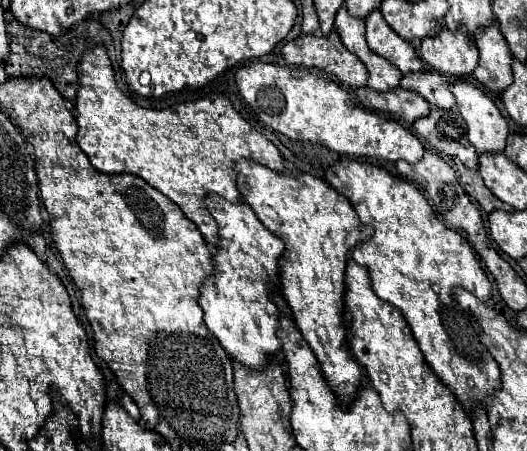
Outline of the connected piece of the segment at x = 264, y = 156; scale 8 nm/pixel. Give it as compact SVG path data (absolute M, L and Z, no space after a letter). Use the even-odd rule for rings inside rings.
M103 45L85 51L77 71L77 143L89 157L91 165L101 173L133 173L143 177L197 225L209 245L217 245L217 223L211 219L203 199L207 193L217 193L231 203L241 203L235 183L235 161L245 157L275 171L285 169L279 149L255 131L221 93L195 101L187 101L177 93L173 95L173 103L165 109L139 107L117 87Z

